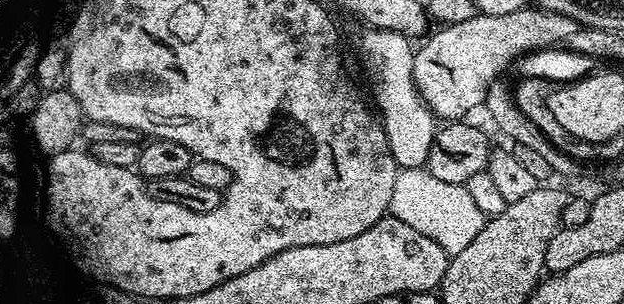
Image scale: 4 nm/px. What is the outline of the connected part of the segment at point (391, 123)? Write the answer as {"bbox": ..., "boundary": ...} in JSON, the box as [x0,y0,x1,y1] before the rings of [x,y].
{"bbox":[361,27,439,169],"boundary":[[[372,27],[364,31],[366,33],[361,37],[361,57],[373,76],[373,89],[377,92],[376,108],[385,126],[391,155],[401,169],[420,169],[428,162],[433,141],[437,138],[439,121],[413,81],[414,46],[409,46],[412,45],[410,38],[395,31]]]}

